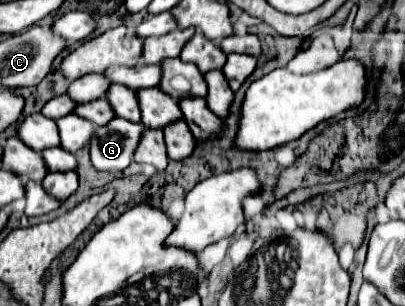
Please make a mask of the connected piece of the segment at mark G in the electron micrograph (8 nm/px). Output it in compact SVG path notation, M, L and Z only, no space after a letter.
M114 117L90 139L90 161L98 171L124 171L132 163L144 125Z

